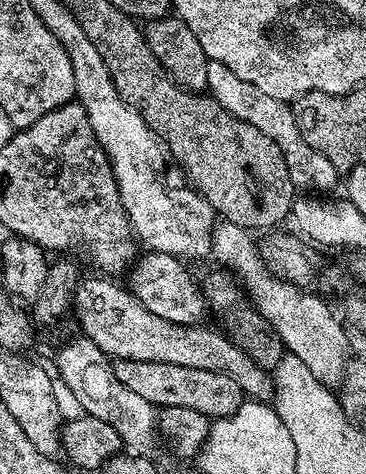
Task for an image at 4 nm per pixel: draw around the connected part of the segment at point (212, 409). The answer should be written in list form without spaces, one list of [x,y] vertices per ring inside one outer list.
[[[119,359],[113,363],[113,372],[127,389],[139,393],[148,403],[160,409],[162,407],[182,407],[195,409],[208,415],[210,420],[227,418],[235,413],[243,402],[243,392],[231,377],[207,369],[187,369],[183,365],[166,363],[140,363]]]

